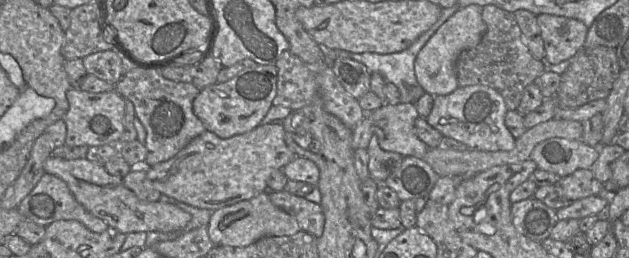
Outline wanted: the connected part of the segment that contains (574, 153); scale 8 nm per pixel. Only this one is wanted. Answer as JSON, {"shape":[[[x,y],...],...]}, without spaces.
{"shape":[[[550,138],[534,147],[530,159],[536,163],[537,168],[565,177],[578,169],[590,169],[598,156],[599,147],[592,147],[582,140]]]}

